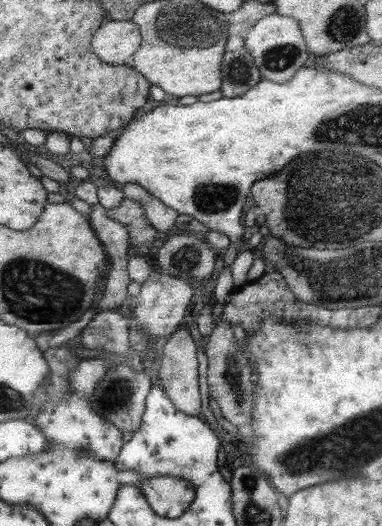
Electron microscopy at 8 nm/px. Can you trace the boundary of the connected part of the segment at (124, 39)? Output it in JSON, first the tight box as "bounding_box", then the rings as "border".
{"bounding_box":[92,20,142,64],"border":[[[112,20],[92,34],[92,47],[97,57],[108,64],[129,64],[140,48],[142,37],[131,20]]]}

